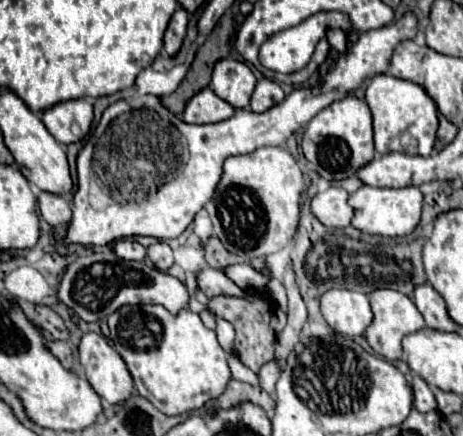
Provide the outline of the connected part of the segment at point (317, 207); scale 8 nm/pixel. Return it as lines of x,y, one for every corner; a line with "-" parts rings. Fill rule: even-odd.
329,187
311,199
311,211
327,227
347,227
353,217
347,197
349,193
345,189

